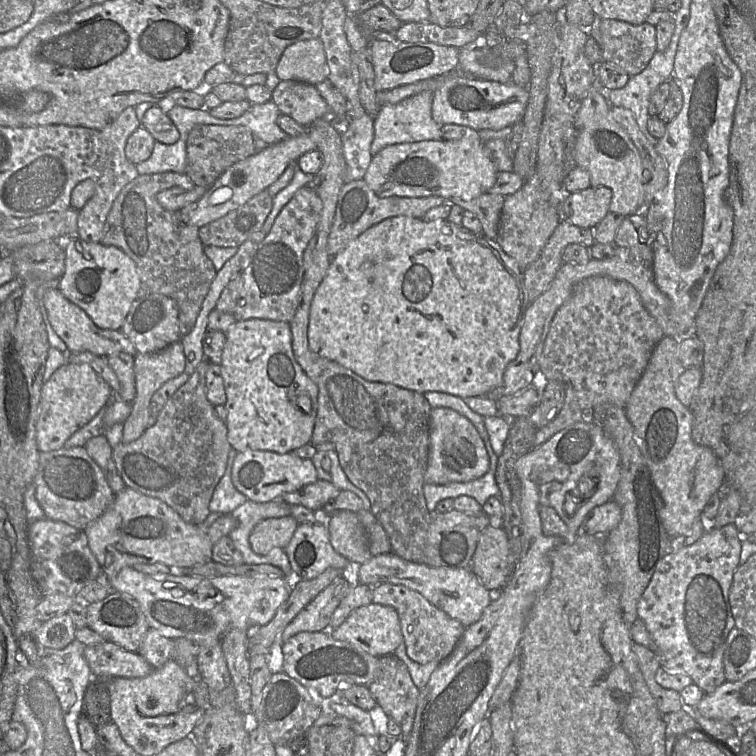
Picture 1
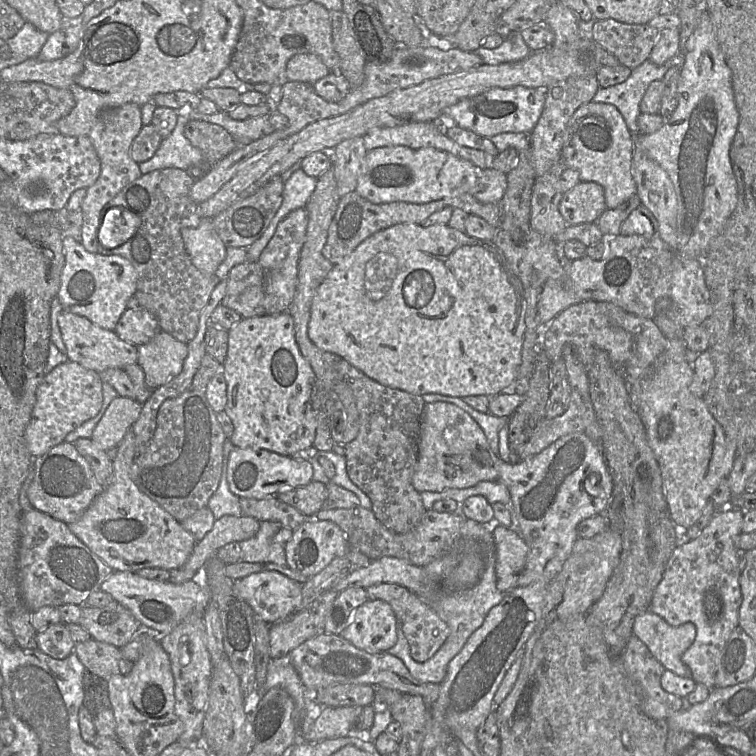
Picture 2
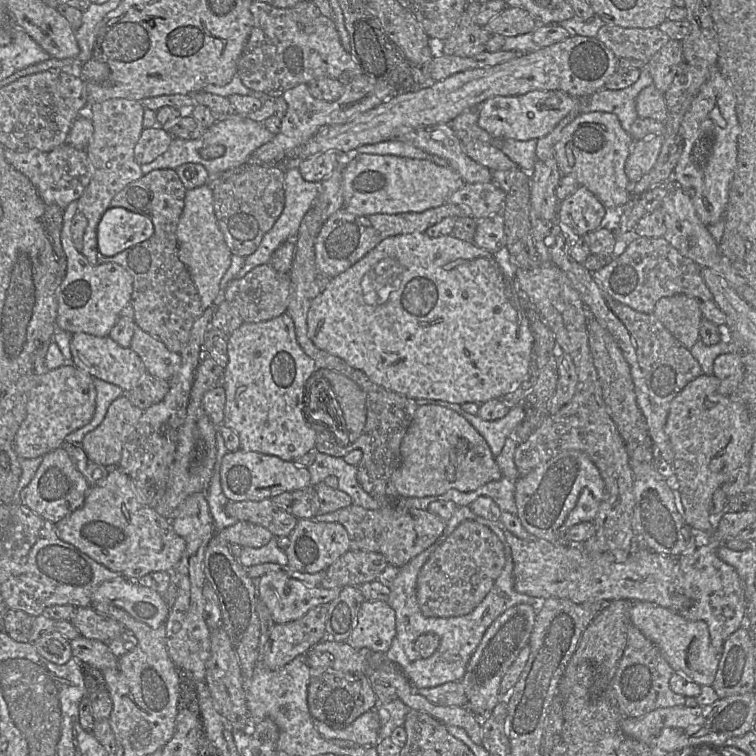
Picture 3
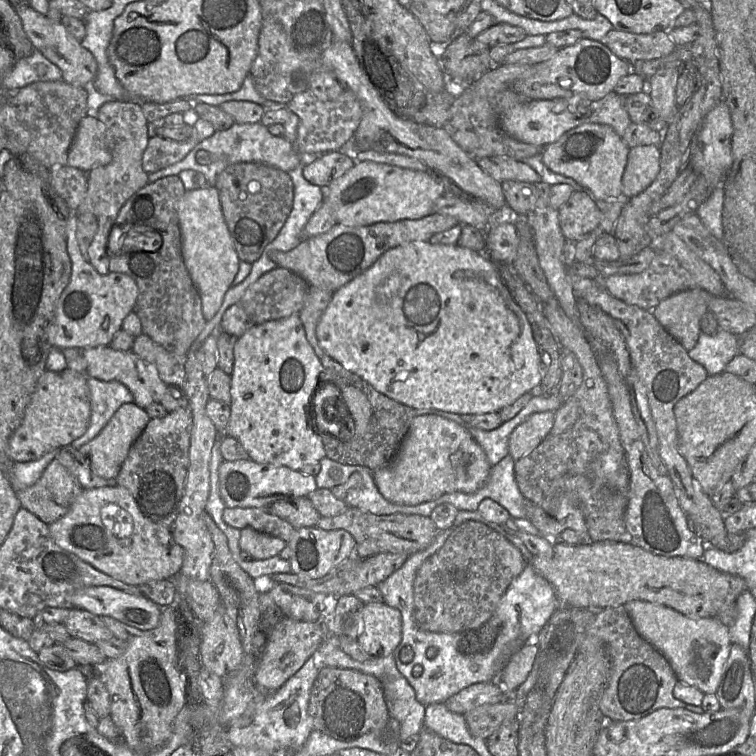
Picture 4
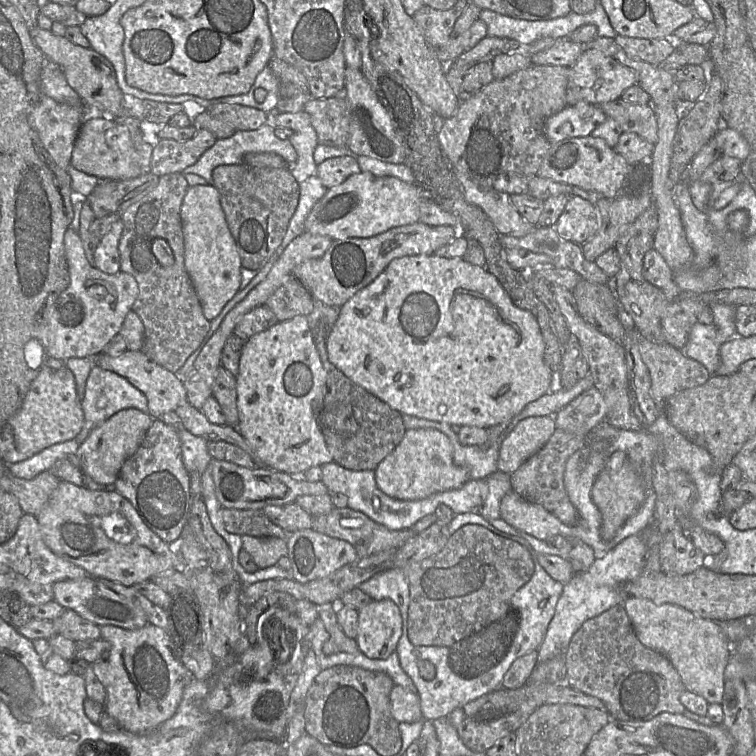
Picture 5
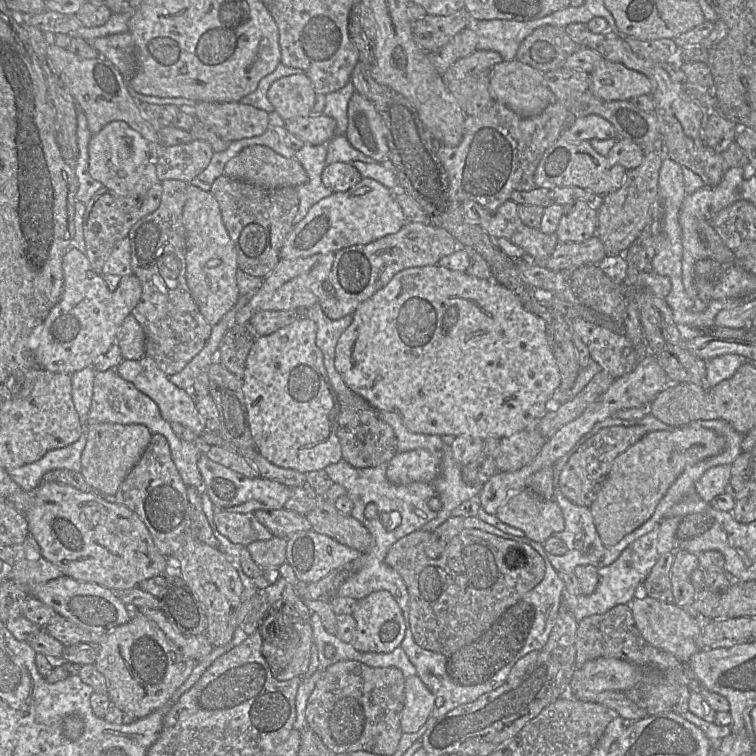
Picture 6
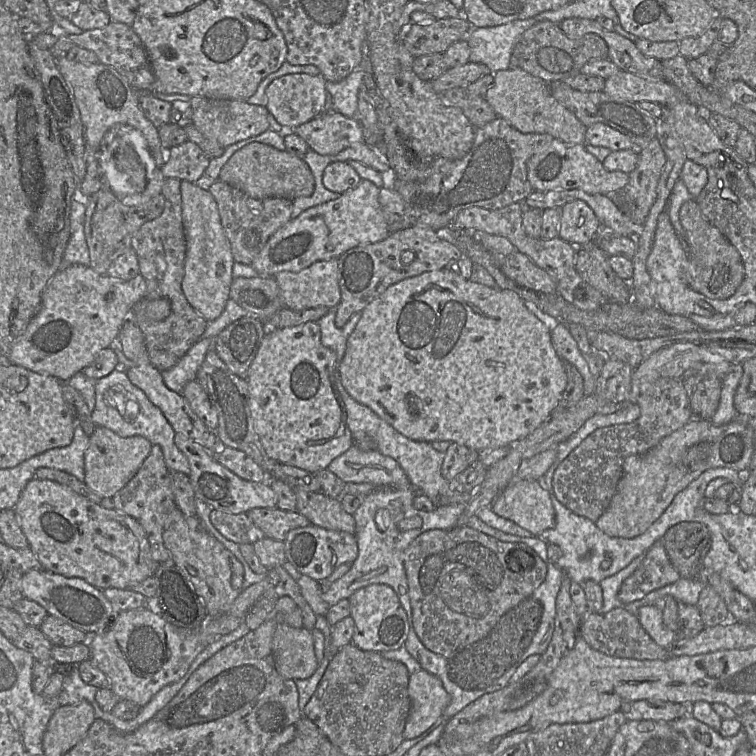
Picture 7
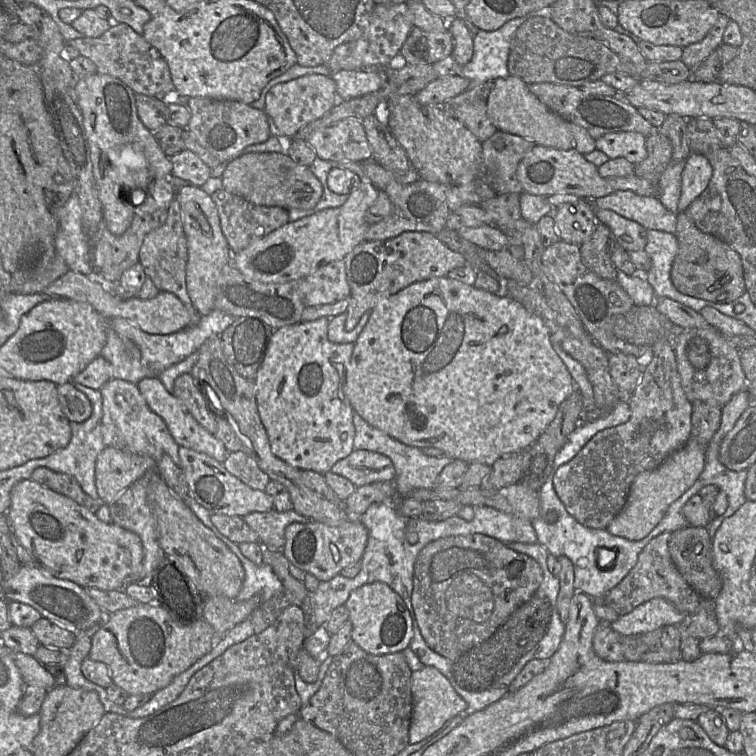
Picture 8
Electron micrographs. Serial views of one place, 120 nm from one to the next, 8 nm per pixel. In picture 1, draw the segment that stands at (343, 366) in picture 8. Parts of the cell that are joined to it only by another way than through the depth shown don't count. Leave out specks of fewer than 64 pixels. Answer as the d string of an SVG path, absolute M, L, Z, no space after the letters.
M236 320L225 332L221 375L227 411L227 440L238 452L265 450L289 453L310 443L318 408L318 387L306 375L292 351L289 322Z

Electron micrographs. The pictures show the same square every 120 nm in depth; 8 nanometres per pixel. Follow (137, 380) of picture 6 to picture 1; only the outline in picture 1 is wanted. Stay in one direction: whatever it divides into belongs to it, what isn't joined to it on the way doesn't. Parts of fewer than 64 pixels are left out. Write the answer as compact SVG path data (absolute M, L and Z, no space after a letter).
M51 287L44 292L42 305L47 312L47 317L53 330L66 344L69 352L91 352L102 357L125 352L134 357L136 356L137 350L133 343L121 330L97 327L85 311L65 298L58 288Z

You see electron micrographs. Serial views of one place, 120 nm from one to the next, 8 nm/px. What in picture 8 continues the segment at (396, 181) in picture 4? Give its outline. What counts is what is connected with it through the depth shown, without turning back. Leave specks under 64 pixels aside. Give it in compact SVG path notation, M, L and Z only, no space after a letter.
M362 177L360 185L348 194L348 199L340 207L327 208L327 209L318 211L310 216L303 217L297 221L288 222L282 227L269 233L264 238L252 243L251 245L241 250L240 252L232 254L231 264L235 268L237 268L241 273L243 273L245 276L253 280L264 282L264 283L286 283L286 282L294 281L294 280L301 280L305 278L306 276L308 276L309 274L311 274L312 272L314 272L317 268L319 268L322 265L325 265L327 263L337 261L337 260L343 260L345 256L349 252L351 252L357 245L365 241L365 234L369 226L369 224L367 223L365 219L365 215L369 207L372 206L374 202L376 201L379 195L379 191L381 190L378 190L367 178Z

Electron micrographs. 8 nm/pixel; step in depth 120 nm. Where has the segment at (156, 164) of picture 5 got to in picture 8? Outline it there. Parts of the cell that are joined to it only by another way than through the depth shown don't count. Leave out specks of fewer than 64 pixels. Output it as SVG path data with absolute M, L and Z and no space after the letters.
M183 149L169 158L172 163L172 177L185 180L197 187L201 187L211 177L211 169L188 149Z

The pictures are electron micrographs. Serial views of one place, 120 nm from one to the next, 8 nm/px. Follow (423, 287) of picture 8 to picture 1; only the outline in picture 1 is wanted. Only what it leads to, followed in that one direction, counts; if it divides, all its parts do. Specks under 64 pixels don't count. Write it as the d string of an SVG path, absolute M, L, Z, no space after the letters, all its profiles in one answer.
M395 216L387 218L354 238L335 256L320 282L311 302L308 325L308 345L320 357L334 361L371 382L394 384L418 393L436 391L466 398L485 396L503 383L507 365L519 352L519 334L524 313L529 305L523 291L522 277L514 276L504 269L498 252L500 246L484 234L474 234L447 219L424 221L421 218Z

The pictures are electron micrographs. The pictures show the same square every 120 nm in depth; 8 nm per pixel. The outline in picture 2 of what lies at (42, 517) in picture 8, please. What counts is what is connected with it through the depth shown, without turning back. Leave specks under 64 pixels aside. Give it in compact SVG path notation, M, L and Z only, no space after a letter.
M129 429L118 445L113 460L112 482L92 501L82 516L68 524L68 527L115 572L136 573L144 568L175 571L185 564L197 542L178 520L135 485L131 479L131 466L135 458L135 435Z

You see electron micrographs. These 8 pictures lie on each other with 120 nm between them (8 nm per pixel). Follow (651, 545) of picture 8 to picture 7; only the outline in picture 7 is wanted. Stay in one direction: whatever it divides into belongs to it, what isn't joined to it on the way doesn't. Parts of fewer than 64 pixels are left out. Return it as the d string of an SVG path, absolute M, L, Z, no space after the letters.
M663 541L644 554L640 566L621 585L618 599L623 605L643 599L649 593L674 584L681 578L669 560Z

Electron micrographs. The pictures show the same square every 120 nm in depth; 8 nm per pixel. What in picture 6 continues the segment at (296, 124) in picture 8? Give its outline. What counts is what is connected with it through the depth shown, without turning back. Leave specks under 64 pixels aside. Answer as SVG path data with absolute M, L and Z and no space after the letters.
M295 74L274 81L268 89L267 97L274 111L286 122L311 115L316 92L307 75Z

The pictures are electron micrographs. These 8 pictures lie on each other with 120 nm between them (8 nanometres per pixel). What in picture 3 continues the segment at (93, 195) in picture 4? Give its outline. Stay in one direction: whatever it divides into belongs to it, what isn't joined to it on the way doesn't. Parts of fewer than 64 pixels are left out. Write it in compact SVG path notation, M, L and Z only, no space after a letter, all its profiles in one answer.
M112 99L91 103L87 113L93 123L93 137L86 151L92 166L92 178L84 194L78 199L78 211L88 220L84 234L82 254L93 265L98 265L97 229L112 199L130 183L144 176L141 165L135 160L134 149L143 129L145 107L128 99Z

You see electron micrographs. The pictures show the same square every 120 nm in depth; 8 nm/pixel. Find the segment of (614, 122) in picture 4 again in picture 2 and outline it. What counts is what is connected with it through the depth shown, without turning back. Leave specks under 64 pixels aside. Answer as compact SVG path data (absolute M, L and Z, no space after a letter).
M681 51L677 57L663 65L657 65L648 59L639 67L632 69L626 81L607 88L600 87L593 101L614 105L624 117L631 133L639 135L640 104L648 87L654 81L662 81L671 66L681 67L682 63Z

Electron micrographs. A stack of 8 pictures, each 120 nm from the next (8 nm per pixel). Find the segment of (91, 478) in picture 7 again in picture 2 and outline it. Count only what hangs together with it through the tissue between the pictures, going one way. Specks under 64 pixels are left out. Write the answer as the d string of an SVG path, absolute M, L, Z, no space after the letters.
M117 396L93 430L92 441L105 451L118 447L126 432L132 429L139 418L142 405L134 399Z

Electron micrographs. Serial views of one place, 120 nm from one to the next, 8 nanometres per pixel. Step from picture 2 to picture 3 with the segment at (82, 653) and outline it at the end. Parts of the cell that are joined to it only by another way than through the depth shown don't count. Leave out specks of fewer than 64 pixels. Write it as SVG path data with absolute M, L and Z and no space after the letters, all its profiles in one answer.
M79 636L70 641L70 646L72 656L79 663L86 663L101 671L117 666L118 658L101 641Z

